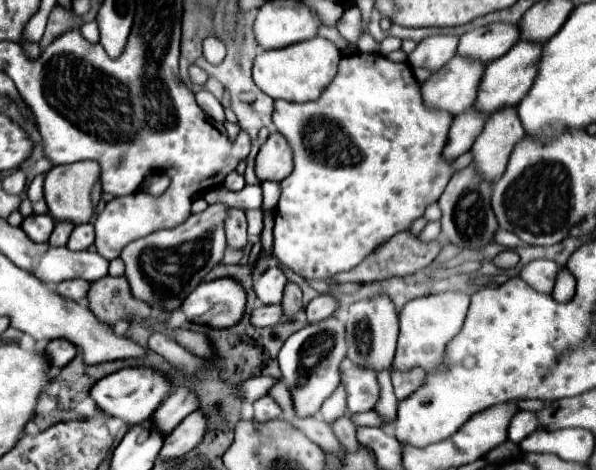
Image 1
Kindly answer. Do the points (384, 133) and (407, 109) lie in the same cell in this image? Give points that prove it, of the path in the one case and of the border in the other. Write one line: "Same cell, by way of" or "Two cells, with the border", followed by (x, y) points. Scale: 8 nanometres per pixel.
Same cell, by way of (392, 122)

